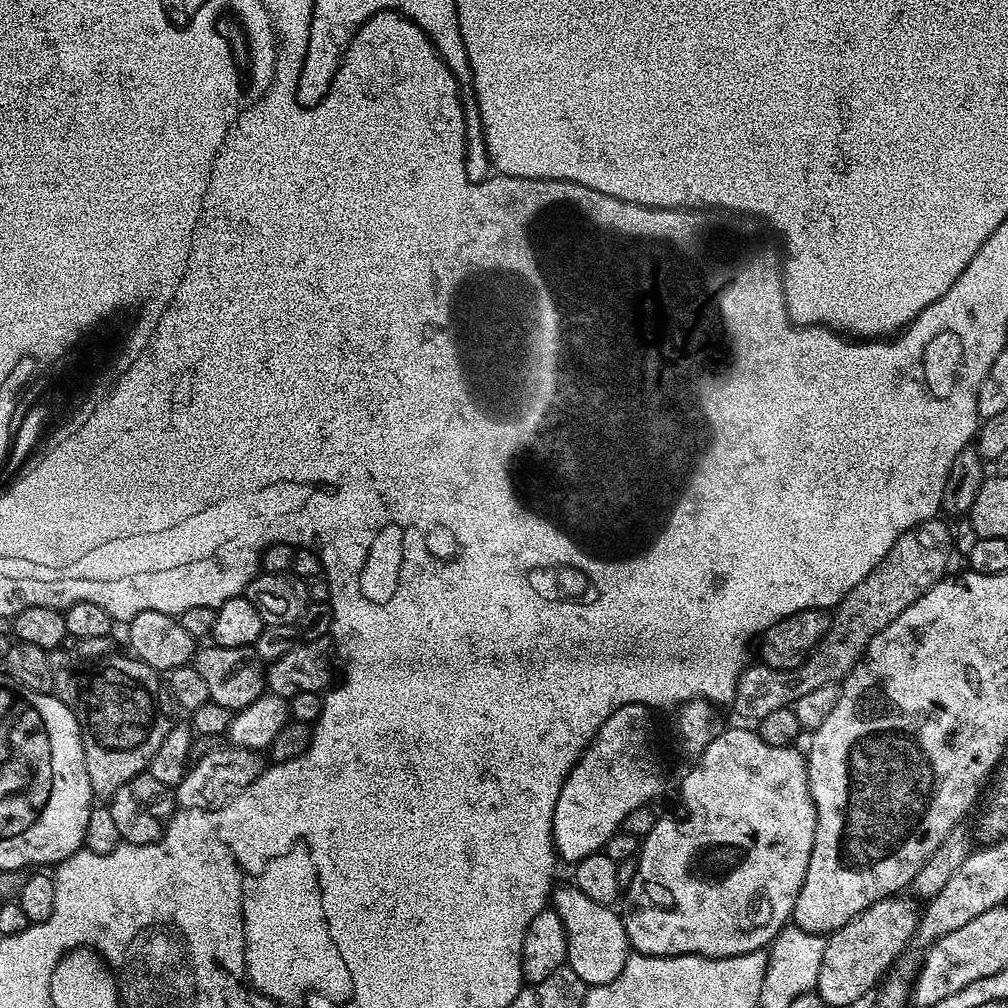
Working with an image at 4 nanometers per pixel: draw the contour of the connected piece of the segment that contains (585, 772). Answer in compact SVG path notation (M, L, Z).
M623 704L618 710L609 712L606 722L596 732L596 737L588 743L588 748L580 755L580 760L570 770L566 782L562 786L562 794L558 794L558 802L554 806L554 818L552 819L552 843L556 846L556 855L561 861L575 862L586 858L590 854L601 851L606 842L616 832L621 831L621 824L626 814L644 805L651 805L655 796L660 792L660 764L656 761L656 752L652 749L652 716L647 704Z

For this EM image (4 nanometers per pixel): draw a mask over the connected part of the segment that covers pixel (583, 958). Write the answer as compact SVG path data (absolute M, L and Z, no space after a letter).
M574 886L553 887L550 907L562 918L566 930L567 967L572 968L574 974L578 974L578 978L582 978L582 982L590 986L614 982L614 978L622 974L622 966L626 966L630 955L628 935L621 913L615 907L594 902L594 898L586 898L586 894L582 894L582 890Z

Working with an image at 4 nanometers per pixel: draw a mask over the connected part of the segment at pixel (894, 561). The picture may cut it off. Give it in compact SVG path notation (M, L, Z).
M940 518L922 522L917 528L897 536L894 546L890 546L890 554L886 554L886 558L882 558L882 562L878 562L878 566L874 566L874 570L870 570L870 574L866 574L866 578L862 578L862 582L858 582L858 586L850 589L846 598L835 605L832 624L808 660L790 670L763 666L745 668L736 683L731 711L736 711L744 719L741 721L758 722L774 710L792 706L812 690L839 685L852 673L854 665L864 659L870 638L886 630L886 626L890 626L890 622L894 622L894 618L898 618L906 606L918 602L926 590L943 580L949 571L947 568L948 528Z

